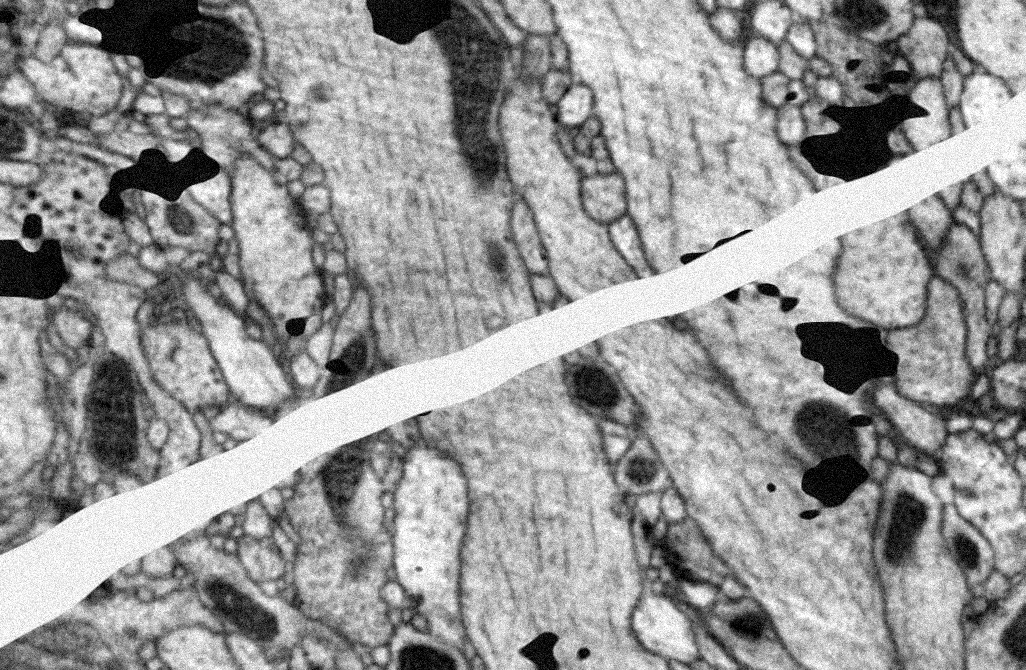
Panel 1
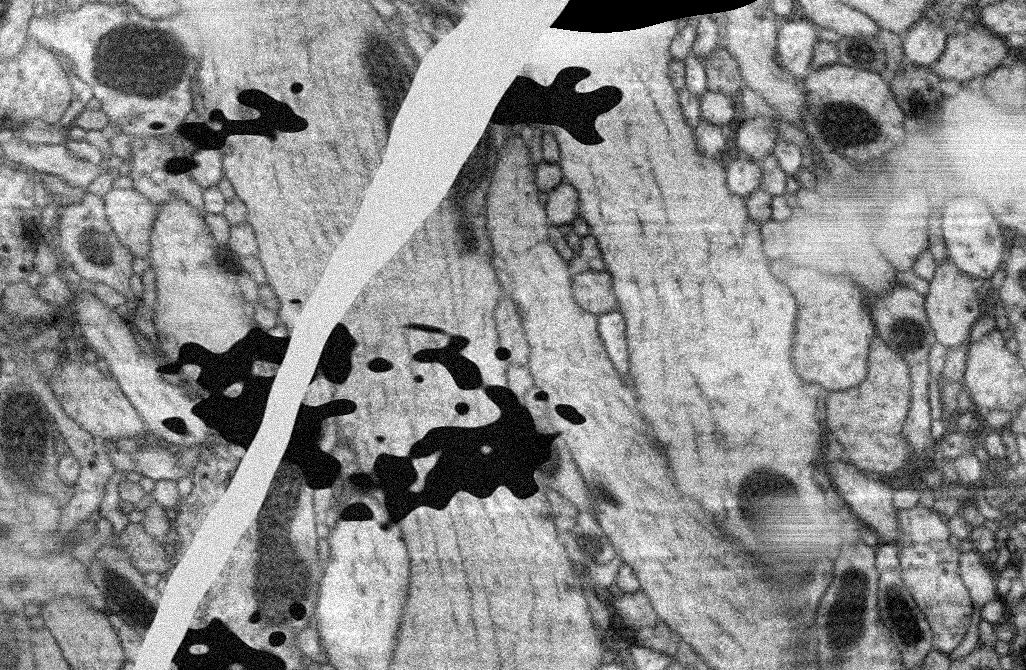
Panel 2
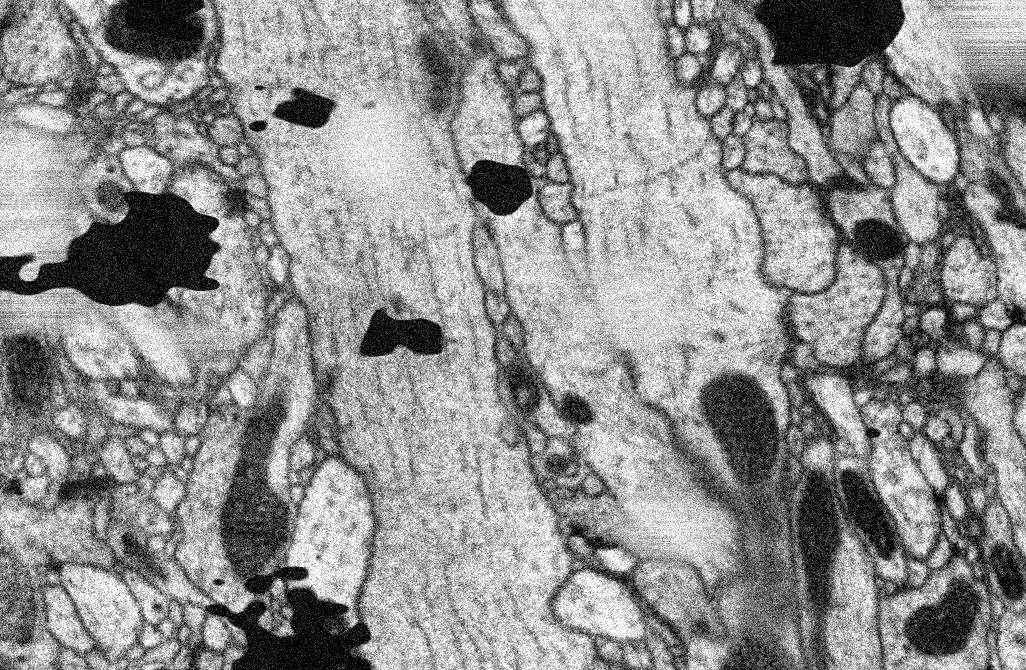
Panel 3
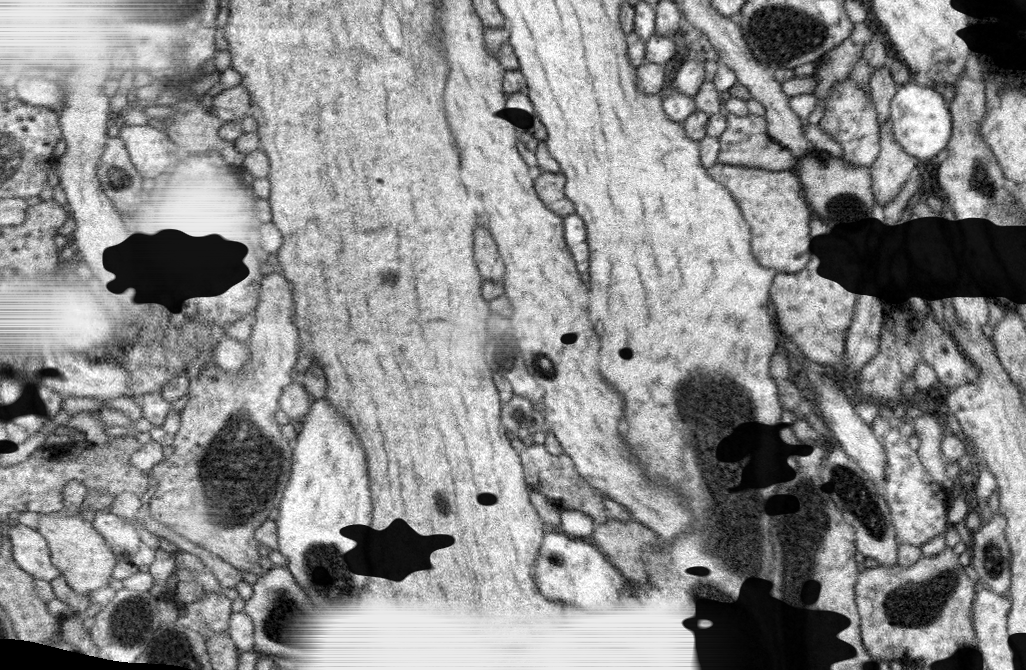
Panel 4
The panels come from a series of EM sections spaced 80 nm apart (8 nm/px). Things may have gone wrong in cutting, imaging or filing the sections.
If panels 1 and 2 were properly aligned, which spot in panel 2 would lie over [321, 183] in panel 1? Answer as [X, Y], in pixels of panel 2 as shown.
[249, 220]

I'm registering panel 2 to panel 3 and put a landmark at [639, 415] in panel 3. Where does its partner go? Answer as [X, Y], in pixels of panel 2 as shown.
[671, 510]

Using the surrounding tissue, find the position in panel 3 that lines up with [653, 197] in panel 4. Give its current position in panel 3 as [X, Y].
[660, 205]

